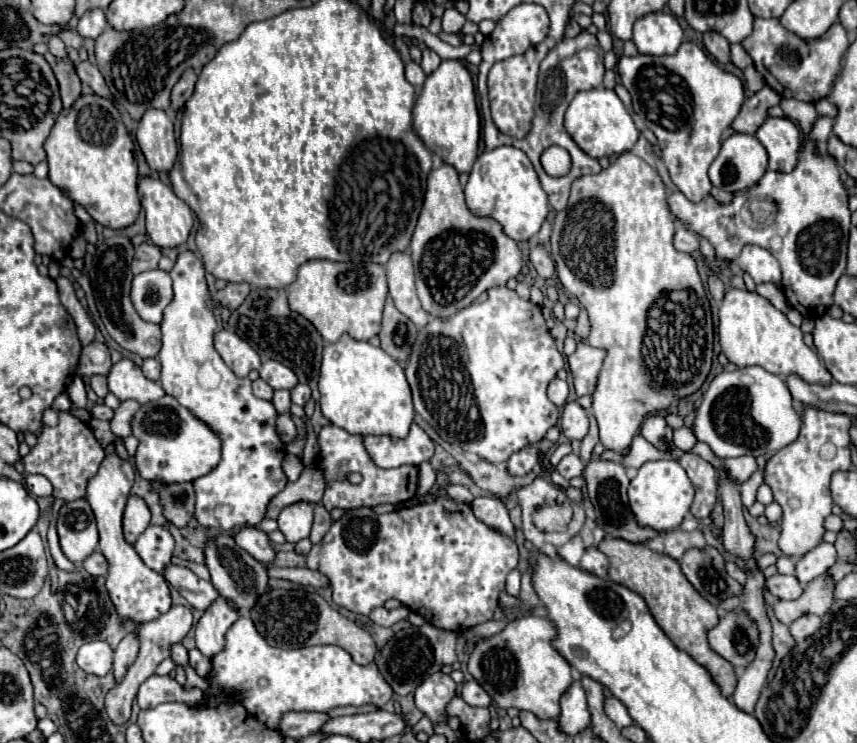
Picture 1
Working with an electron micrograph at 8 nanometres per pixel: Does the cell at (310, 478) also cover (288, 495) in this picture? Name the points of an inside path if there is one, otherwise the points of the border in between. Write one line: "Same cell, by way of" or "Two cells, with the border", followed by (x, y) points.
Same cell, by way of (299, 486)

